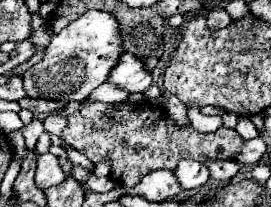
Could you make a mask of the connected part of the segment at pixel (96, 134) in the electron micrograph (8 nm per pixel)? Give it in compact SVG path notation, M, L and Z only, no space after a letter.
M148 100L134 106L120 104L114 116L104 116L108 108L110 106L102 102L88 102L78 112L68 116L68 126L64 128L62 138L70 146L86 154L94 164L110 158L110 176L124 186L134 186L152 170L164 168L174 172L182 158L200 162L204 158L234 158L236 152L240 152L240 148L244 146L244 138L232 128L218 128L214 134L202 134L192 126L178 128L166 112L160 112L158 116L158 106L150 104Z

